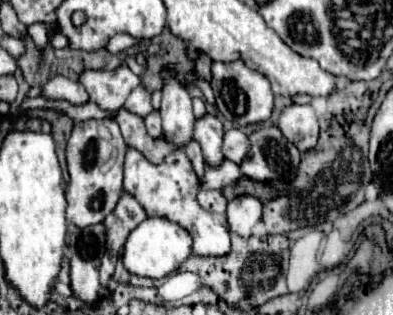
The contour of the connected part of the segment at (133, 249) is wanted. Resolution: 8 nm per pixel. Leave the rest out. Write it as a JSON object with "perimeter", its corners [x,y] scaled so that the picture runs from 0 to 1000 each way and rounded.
{"perimeter":[[[369,692],[333,730],[313,781],[313,838],[333,870],[374,883],[415,883],[455,851],[455,838],[486,806],[486,749],[471,724],[425,692]]]}

